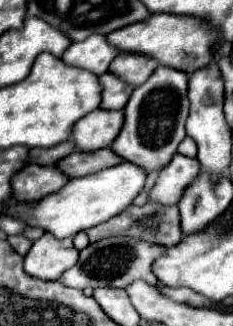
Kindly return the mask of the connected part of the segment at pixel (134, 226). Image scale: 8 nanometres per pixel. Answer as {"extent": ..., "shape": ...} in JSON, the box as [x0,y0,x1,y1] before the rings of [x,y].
{"extent":[87,204,183,248],"shape":[[[131,204],[127,210],[113,216],[111,220],[89,228],[87,236],[91,242],[109,236],[133,236],[169,248],[171,244],[179,244],[179,240],[183,238],[179,226],[179,208],[177,206],[157,208],[157,204],[143,206]]]}

